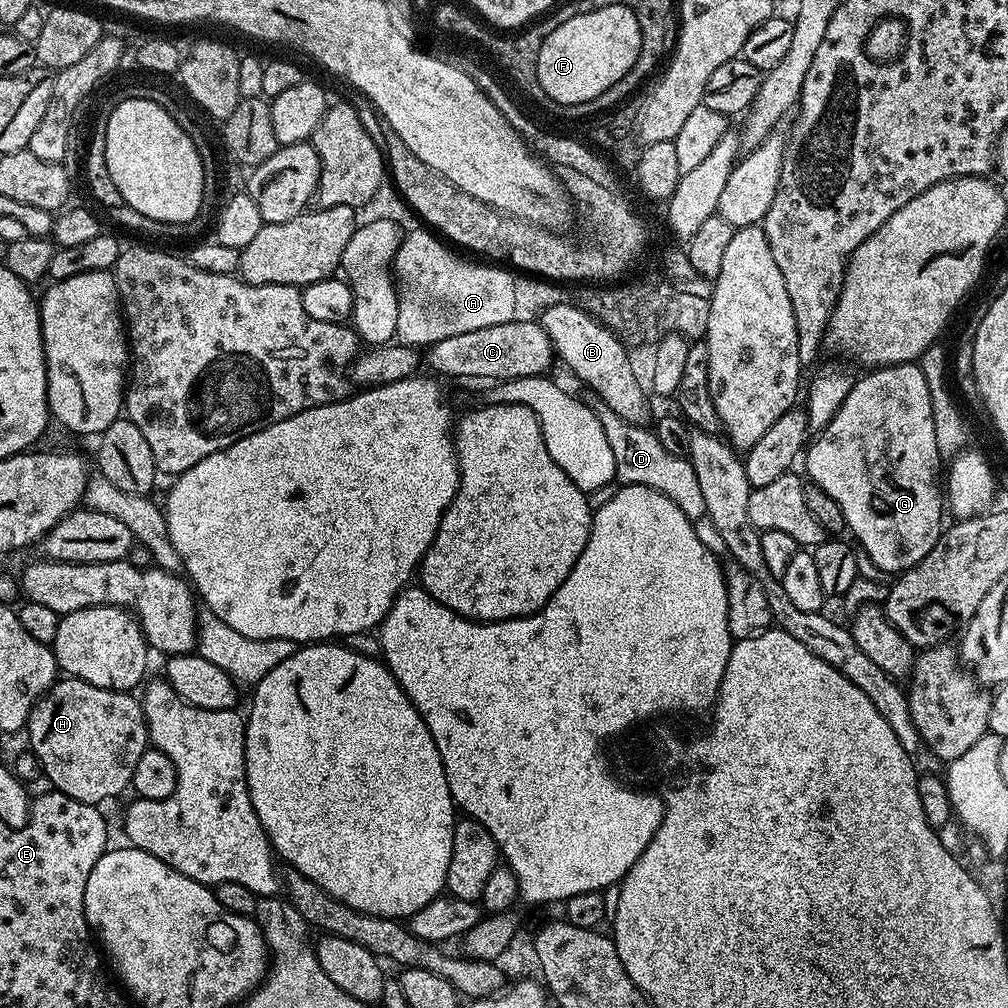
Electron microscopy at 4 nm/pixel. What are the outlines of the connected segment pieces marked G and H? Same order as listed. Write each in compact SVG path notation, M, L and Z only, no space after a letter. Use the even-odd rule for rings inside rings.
M919 363L890 364L864 375L868 376L861 375L850 394L846 394L846 402L842 402L838 414L834 414L823 430L815 433L803 453L802 465L808 471L807 479L842 506L847 531L856 535L859 551L872 559L874 567L899 574L922 562L940 537L946 500L936 475L939 472L941 475L942 457L934 438L930 390Z
M71 678L57 679L56 683L40 697L28 716L26 733L30 751L36 755L42 766L47 783L55 791L66 794L78 802L99 806L104 800L115 801L125 791L129 791L134 778L134 766L138 758L150 747L148 727L144 717L144 705L135 700L132 692L115 692L102 686L90 686Z

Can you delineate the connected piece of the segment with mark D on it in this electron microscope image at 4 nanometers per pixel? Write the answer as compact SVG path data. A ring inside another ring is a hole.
M593 399L590 405L602 424L606 439L610 442L610 449L614 452L615 479L621 485L637 484L650 490L658 490L666 494L670 502L677 504L688 515L689 520L703 521L706 516L706 503L702 498L701 487L698 486L697 475L694 474L694 466L690 460L670 454L670 450L666 450L662 447L662 442L658 442L656 433L651 427L631 424L618 418L618 414L614 414L614 410L610 410L610 406L606 406L600 400Z

